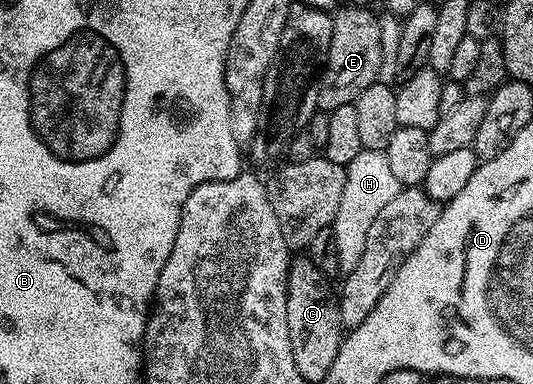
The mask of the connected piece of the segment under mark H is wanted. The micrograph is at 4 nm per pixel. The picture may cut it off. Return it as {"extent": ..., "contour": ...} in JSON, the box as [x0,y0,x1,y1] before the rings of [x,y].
{"extent":[332,149,402,274],"contour":[[[362,149],[351,163],[345,166],[345,182],[343,183],[343,199],[339,199],[339,211],[335,211],[335,219],[332,223],[332,231],[335,235],[335,249],[339,251],[339,270],[342,274],[355,271],[355,266],[359,264],[359,259],[363,255],[363,246],[367,244],[367,235],[371,232],[371,223],[375,223],[375,218],[395,195],[399,195],[402,185],[399,179],[395,179],[395,174],[391,172],[391,167],[387,164],[387,155],[380,149]]]}

